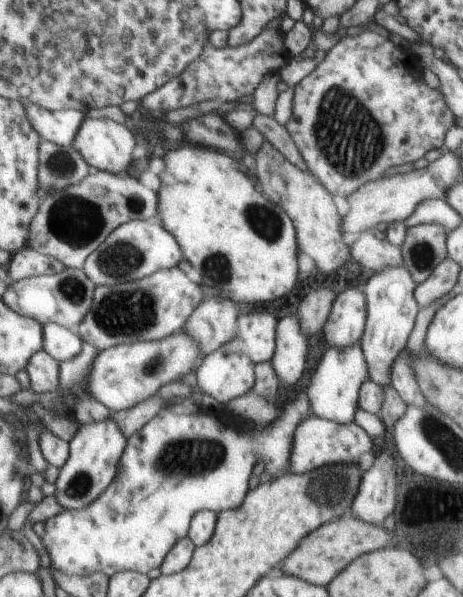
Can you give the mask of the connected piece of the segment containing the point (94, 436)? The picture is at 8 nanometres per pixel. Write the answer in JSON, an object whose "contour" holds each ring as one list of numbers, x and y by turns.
{"contour":[[110,416,102,422,92,422,92,425,82,424,69,444,68,461,60,469,60,474,54,483,56,486,54,497,65,511,88,506,108,489,116,477,118,462,126,448,127,440]]}

